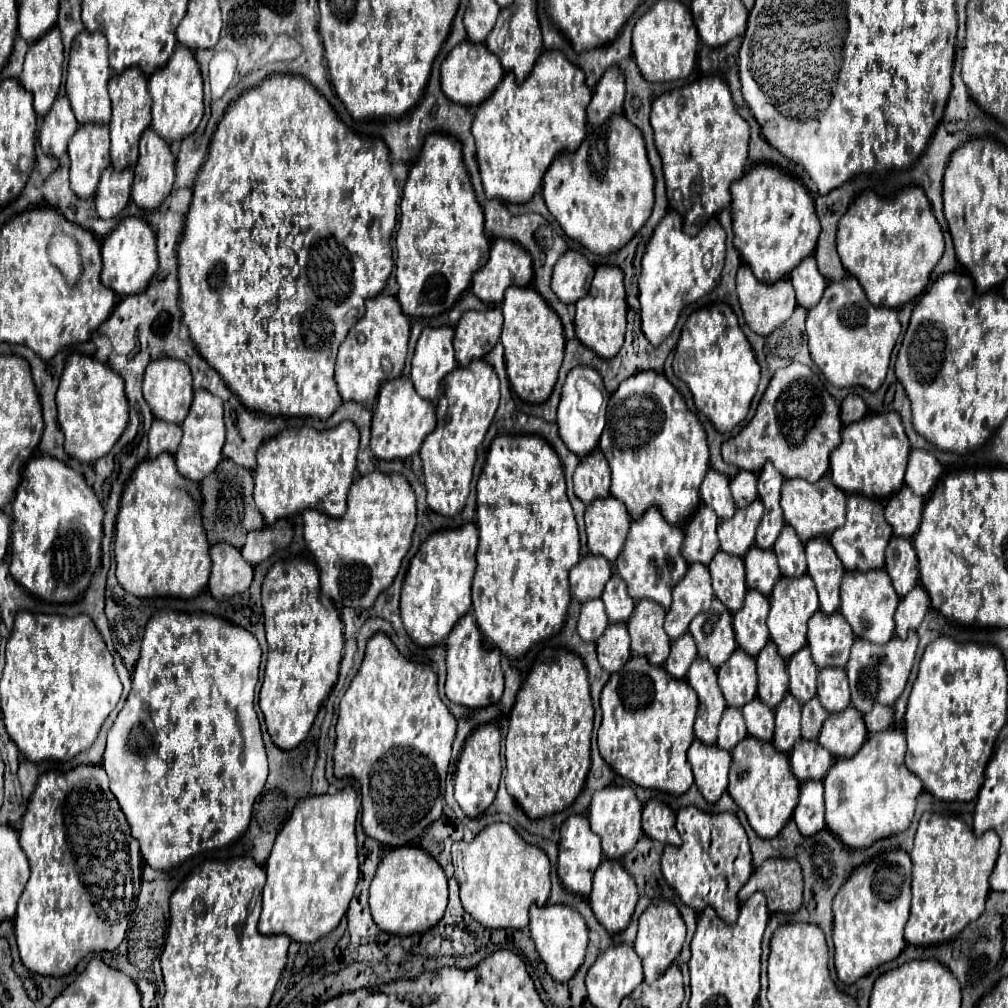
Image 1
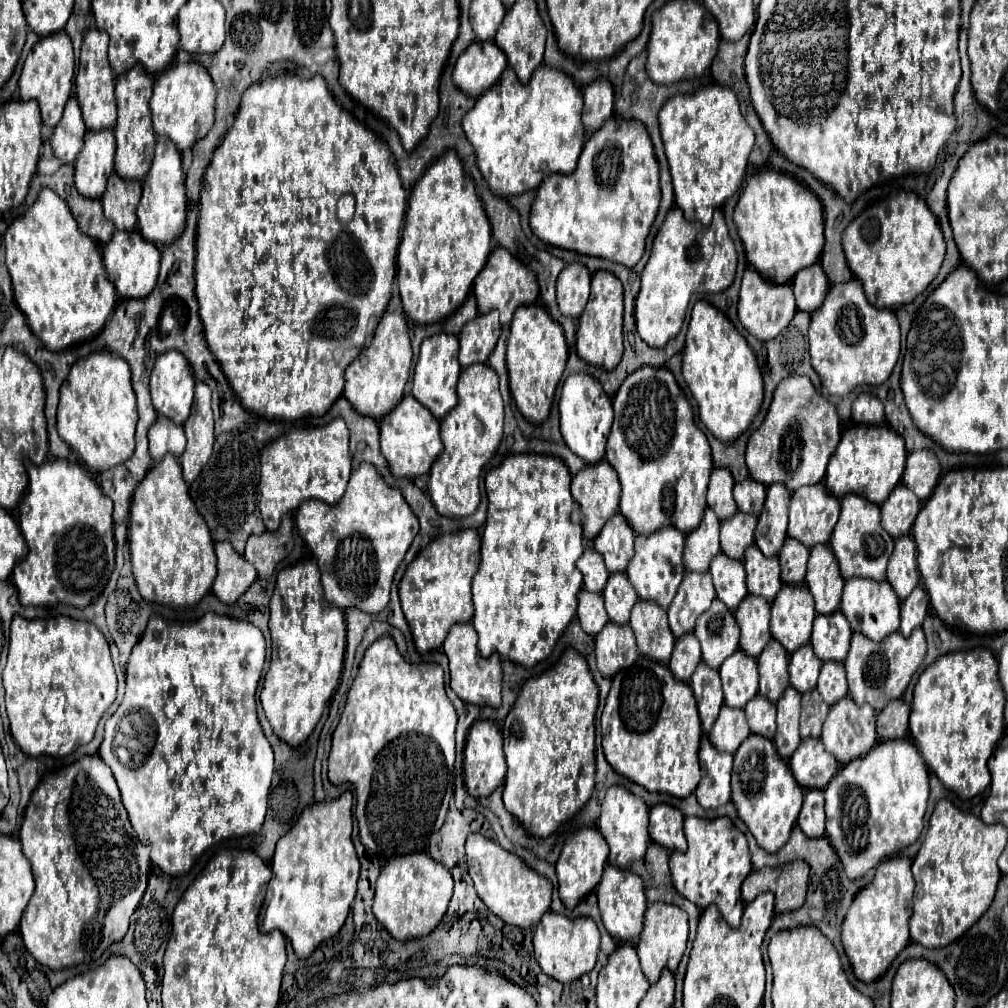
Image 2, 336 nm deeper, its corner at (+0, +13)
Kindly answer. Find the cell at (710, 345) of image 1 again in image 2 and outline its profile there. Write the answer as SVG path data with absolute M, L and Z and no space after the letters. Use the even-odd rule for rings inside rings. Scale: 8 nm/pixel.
M705 300L695 302L691 312L683 348L683 378L699 404L703 424L721 442L733 442L745 432L763 400L763 378L753 350L733 322Z

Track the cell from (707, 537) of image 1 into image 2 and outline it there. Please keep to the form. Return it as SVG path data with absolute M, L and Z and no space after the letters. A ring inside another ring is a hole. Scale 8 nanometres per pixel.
M707 508L701 524L693 532L689 532L689 536L685 538L685 550L683 550L685 570L691 570L691 572L709 570L711 558L721 550L719 528L721 528L721 520L711 508Z

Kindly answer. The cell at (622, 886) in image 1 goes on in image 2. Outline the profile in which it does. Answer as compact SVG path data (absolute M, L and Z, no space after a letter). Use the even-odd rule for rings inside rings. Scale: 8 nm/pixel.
M607 864L603 870L603 878L597 886L597 898L599 898L601 920L607 932L617 940L635 940L641 932L643 914L647 908L647 900L643 894L643 880L631 870L611 868L611 864Z

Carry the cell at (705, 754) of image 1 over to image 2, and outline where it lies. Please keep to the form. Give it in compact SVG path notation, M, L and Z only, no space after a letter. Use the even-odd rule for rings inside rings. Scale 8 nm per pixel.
M703 736L699 744L699 762L703 778L695 790L695 796L703 808L719 808L731 800L731 768L733 756L729 752L717 752L709 738Z

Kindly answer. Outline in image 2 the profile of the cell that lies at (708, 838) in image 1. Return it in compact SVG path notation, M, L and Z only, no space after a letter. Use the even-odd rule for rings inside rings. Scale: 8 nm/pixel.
M689 816L685 818L685 836L689 842L687 852L673 852L669 860L675 890L699 908L715 904L725 922L737 928L745 906L741 902L741 882L753 870L745 834L729 818L705 820Z

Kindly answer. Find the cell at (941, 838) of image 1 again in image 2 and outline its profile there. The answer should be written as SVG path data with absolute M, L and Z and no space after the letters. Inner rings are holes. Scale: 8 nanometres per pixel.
M941 800L929 820L925 840L913 860L915 896L909 920L911 940L925 948L941 948L967 932L989 908L1001 878L997 858L1007 844L1003 824L983 824L971 812L963 812L949 800Z

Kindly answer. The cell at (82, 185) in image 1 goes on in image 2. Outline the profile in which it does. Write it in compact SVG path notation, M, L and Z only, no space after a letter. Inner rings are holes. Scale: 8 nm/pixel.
M113 130L85 134L85 144L75 160L75 188L85 198L101 198L107 178L113 172L115 136Z

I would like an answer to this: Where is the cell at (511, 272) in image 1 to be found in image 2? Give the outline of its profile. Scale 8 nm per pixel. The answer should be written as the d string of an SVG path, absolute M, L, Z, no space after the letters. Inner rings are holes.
M497 246L491 252L485 268L475 278L473 294L477 298L479 312L491 312L493 308L497 308L499 310L499 322L503 326L507 326L511 322L511 318L513 318L515 308L535 302L535 298L539 294L539 284L537 284L537 278L533 276L533 272L529 272L529 268L525 268L525 264L515 260L515 256L509 250Z

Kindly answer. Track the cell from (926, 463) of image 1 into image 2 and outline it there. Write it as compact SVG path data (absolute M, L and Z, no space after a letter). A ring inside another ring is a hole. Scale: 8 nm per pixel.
M913 450L907 454L903 484L921 500L927 500L941 476L941 464L933 450Z

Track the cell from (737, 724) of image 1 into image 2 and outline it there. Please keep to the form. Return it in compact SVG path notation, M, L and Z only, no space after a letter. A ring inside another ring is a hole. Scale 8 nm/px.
M721 706L719 718L713 726L713 730L709 732L709 740L717 750L723 752L731 752L735 754L735 750L739 748L739 744L751 734L745 712L741 708L731 708L731 706Z

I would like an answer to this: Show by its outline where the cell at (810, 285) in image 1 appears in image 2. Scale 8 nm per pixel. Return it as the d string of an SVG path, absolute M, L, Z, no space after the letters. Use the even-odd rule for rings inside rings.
M817 262L795 274L793 288L795 288L797 308L805 312L813 312L823 304L823 298L829 290L829 280L825 276L825 270Z

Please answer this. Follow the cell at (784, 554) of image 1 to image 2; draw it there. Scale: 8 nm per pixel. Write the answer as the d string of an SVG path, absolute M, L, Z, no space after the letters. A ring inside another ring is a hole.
M787 538L781 552L779 552L781 580L785 584L803 584L807 558L809 558L809 548L793 538Z

